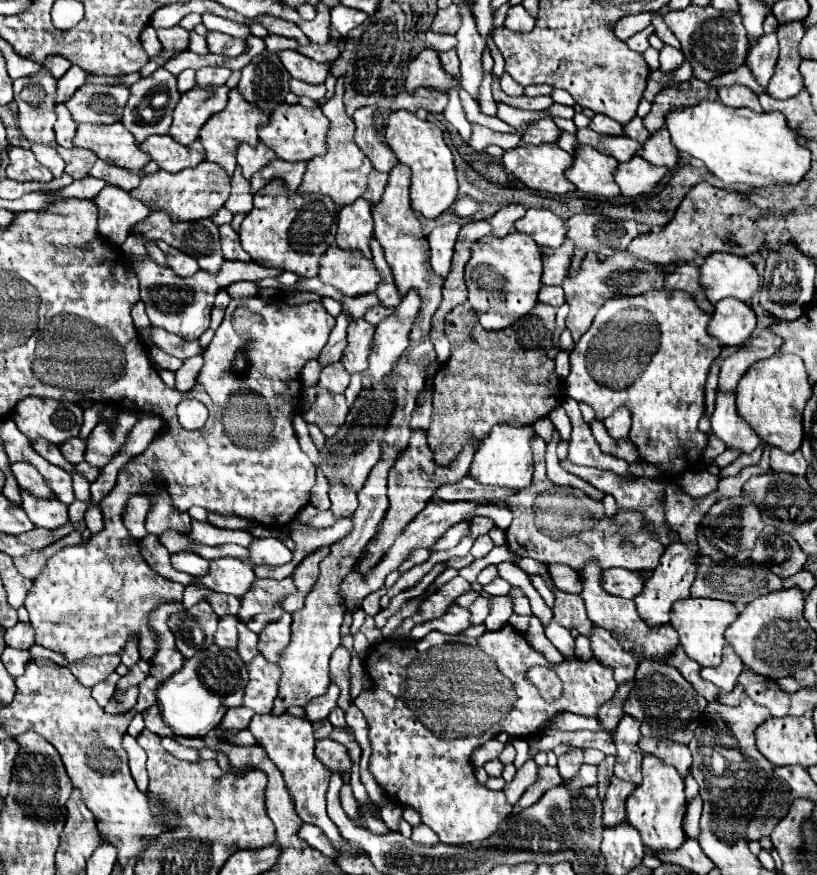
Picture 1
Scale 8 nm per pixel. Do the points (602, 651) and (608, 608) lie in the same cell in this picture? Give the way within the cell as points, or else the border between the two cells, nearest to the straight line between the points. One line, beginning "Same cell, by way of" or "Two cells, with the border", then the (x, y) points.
Two cells, with the border (594, 624), (599, 624), (599, 627), (604, 627), (607, 631), (610, 631), (615, 636), (616, 642), (619, 642), (619, 645), (625, 651), (630, 652)

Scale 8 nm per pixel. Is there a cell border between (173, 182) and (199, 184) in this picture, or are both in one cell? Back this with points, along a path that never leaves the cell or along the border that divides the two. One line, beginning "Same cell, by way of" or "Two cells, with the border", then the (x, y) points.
Same cell, by way of (186, 183)

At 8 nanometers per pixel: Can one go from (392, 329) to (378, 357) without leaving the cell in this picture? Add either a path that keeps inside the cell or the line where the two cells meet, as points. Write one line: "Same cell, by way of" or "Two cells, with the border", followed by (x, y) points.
Same cell, by way of (385, 344)

